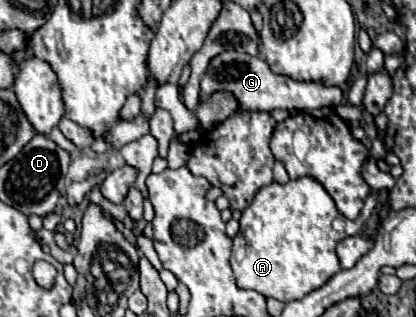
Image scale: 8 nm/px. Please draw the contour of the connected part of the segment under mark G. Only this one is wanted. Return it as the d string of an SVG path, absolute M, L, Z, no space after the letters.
M224 51L216 55L202 81L200 81L200 101L210 99L216 91L228 91L238 101L238 111L274 111L274 109L318 109L318 107L336 107L342 103L342 91L338 87L326 87L314 81L294 81L284 75L276 75L270 71L268 63L258 55Z

